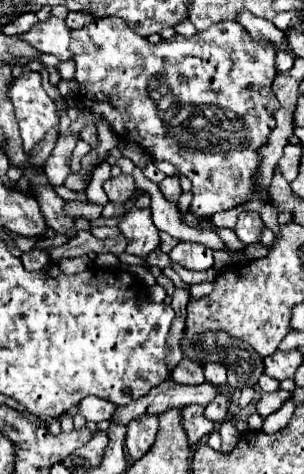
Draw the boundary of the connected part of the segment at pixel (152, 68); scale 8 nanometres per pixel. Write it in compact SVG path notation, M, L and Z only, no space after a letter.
M98 18L80 30L72 30L70 52L76 62L74 80L80 86L76 92L80 116L70 122L66 134L60 134L56 148L44 164L52 186L62 186L70 176L68 158L76 148L82 128L104 120L118 138L142 146L154 160L166 160L190 178L194 194L190 212L200 218L210 218L216 212L236 208L254 198L270 202L270 194L258 190L254 180L262 164L260 148L268 142L274 128L274 112L280 108L272 92L272 80L278 74L272 44L252 40L238 22L220 22L192 38L176 34L170 40L150 44L146 38L130 32L120 18Z

